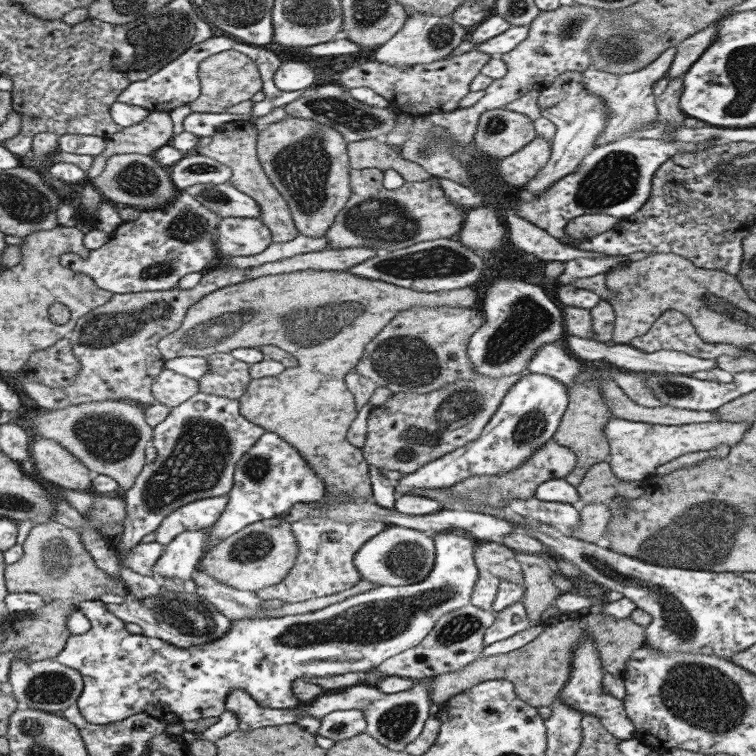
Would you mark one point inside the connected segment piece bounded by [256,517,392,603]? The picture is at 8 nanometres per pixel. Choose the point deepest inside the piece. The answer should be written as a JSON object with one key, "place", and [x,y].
{"place":[324,566]}

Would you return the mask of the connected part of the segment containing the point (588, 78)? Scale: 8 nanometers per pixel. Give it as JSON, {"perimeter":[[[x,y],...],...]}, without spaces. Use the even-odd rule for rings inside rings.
{"perimeter":[[[677,47],[668,48],[668,50],[661,52],[654,62],[636,72],[612,74],[588,68],[582,73],[586,91],[600,97],[610,111],[610,120],[608,120],[604,132],[597,136],[596,147],[602,147],[633,136],[636,131],[642,131],[644,127],[652,125],[656,119],[660,118],[656,104],[657,98],[653,95],[653,85],[667,76],[671,62],[675,59],[676,51]]]}

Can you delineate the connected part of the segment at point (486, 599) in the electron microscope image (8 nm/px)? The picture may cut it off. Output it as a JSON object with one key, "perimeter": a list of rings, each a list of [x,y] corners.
{"perimeter":[[[479,541],[473,550],[478,580],[472,592],[471,605],[492,611],[499,584],[502,581],[523,584],[523,572],[515,560],[516,552],[502,542]]]}

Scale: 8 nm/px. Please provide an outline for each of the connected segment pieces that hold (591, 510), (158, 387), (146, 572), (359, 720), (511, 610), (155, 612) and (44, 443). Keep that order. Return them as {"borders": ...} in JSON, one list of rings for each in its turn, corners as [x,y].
{"borders":[[[[608,504],[579,506],[579,525],[570,529],[570,536],[584,542],[596,543],[604,536],[610,517]]],[[[164,368],[154,379],[151,393],[155,403],[174,408],[198,393],[198,381],[178,372]]],[[[140,541],[127,553],[122,553],[122,548],[116,547],[120,570],[124,569],[124,566],[128,566],[128,569],[142,576],[151,577],[154,564],[160,560],[163,550],[164,545],[158,544],[156,541],[149,543]]],[[[336,710],[321,718],[317,735],[338,742],[362,734],[366,728],[367,720],[362,710]]],[[[520,600],[512,606],[506,607],[504,611],[495,612],[494,623],[490,626],[488,632],[484,634],[484,646],[506,640],[519,632],[538,625],[539,621],[530,622],[524,605],[522,605],[522,600]]],[[[162,582],[160,586],[162,590],[158,596],[148,596],[144,600],[138,600],[128,593],[124,604],[108,603],[106,610],[120,618],[124,624],[140,625],[143,636],[164,640],[178,648],[208,644],[222,638],[230,630],[231,620],[217,611],[210,602],[204,602],[204,598],[196,596],[191,590],[173,592],[165,588]]],[[[33,438],[29,451],[36,472],[44,480],[66,489],[90,490],[94,474],[59,442]]]]}

